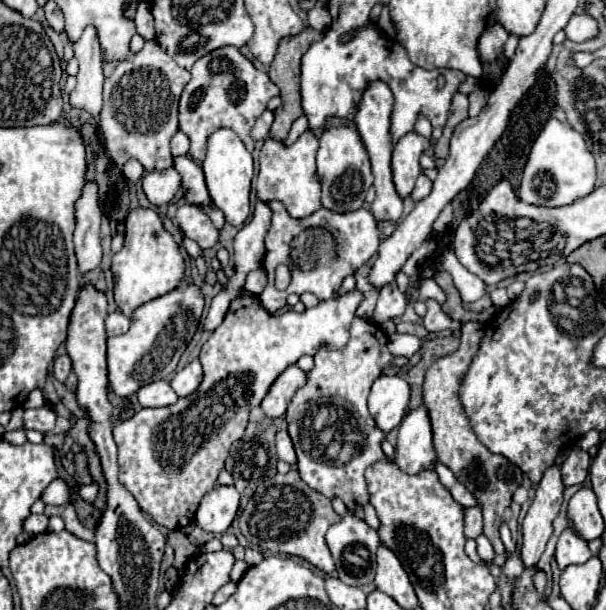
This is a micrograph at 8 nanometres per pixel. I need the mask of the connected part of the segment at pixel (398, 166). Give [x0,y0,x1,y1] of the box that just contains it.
[392,131,430,197]

